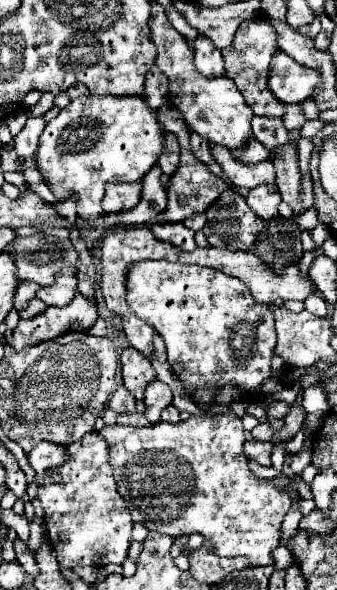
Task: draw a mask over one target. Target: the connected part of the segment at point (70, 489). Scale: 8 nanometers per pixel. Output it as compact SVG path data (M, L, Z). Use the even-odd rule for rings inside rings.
M92 429L80 441L70 443L66 447L66 455L70 459L52 469L52 473L56 471L60 481L54 481L52 473L46 473L38 489L38 499L46 513L44 521L48 539L56 551L58 563L70 569L76 565L122 565L132 541L134 521L130 517L126 501L118 493L106 439L100 437L96 429Z

